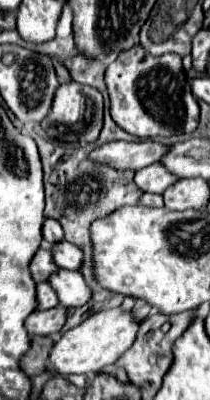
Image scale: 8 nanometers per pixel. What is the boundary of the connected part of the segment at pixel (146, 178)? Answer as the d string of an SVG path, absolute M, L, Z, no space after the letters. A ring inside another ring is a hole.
M153 163L149 167L143 167L135 173L135 183L147 193L163 193L169 185L177 181L175 175L171 175L163 163Z

